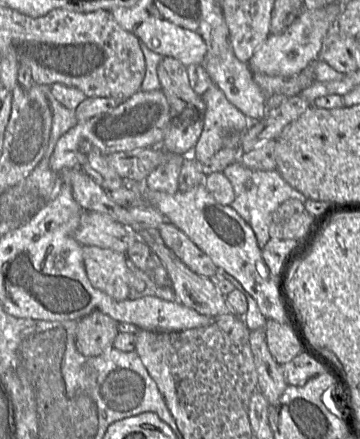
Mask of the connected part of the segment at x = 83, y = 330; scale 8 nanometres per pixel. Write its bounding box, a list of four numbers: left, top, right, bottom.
[76,312,119,356]

